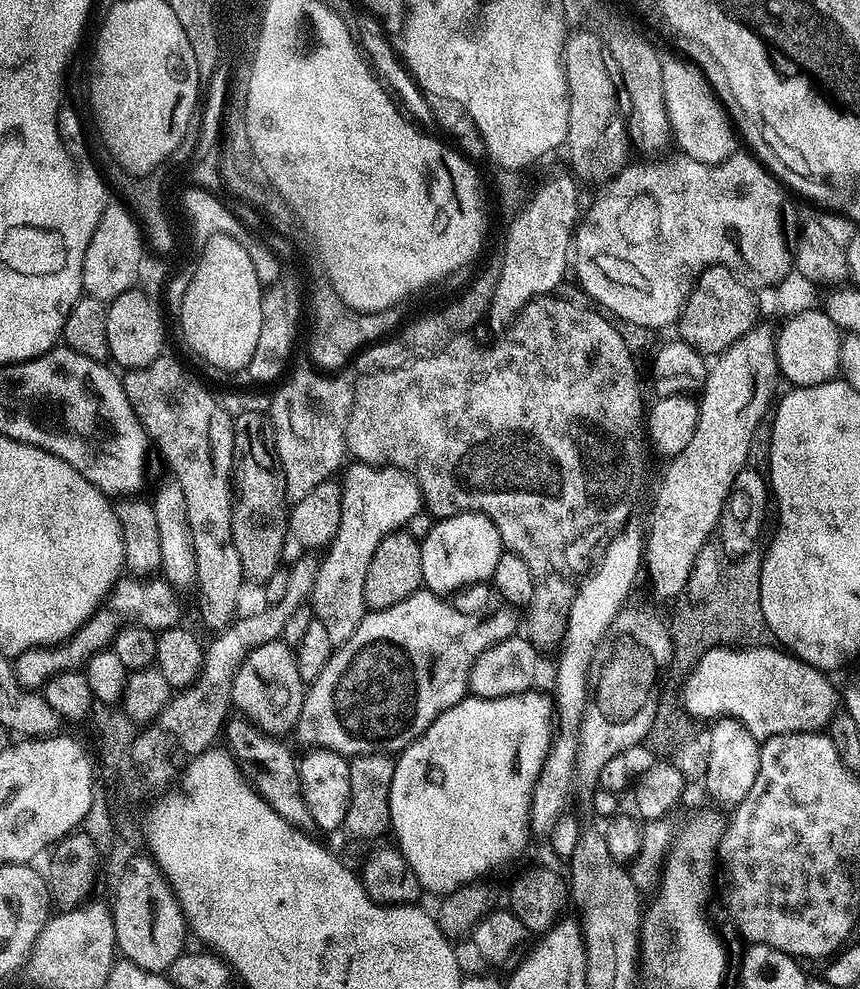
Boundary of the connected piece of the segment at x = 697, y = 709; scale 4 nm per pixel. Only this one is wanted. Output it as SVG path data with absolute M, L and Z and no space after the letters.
M719 646L705 653L686 676L684 690L682 688L682 703L694 718L725 716L740 720L746 730L750 730L750 734L754 734L754 738L761 742L787 732L818 732L827 729L828 723L842 704L838 688L836 692L835 686L824 676L827 675L821 669L810 666L791 652L776 646Z

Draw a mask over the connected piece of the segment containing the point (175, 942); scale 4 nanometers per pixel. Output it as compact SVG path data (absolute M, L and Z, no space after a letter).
M151 855L132 856L128 865L120 872L116 880L116 889L112 892L110 907L112 910L112 921L114 922L114 934L116 935L116 946L119 955L129 960L134 966L138 966L147 972L167 973L170 962L178 958L186 950L184 944L184 932L186 936L186 925L184 915L180 909L180 903L176 900L172 888L168 885L168 879L160 873Z

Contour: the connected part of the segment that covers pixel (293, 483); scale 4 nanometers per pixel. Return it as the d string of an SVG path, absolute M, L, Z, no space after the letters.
M293 367L292 377L290 372L279 385L281 388L270 396L270 419L276 432L276 449L286 478L288 498L292 502L306 498L306 494L323 480L333 479L334 472L345 463L344 431L352 409L351 383L347 384L340 374L325 374L315 367L307 367Z

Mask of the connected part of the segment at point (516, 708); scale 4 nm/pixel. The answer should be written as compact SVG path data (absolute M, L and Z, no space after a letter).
M536 691L493 700L459 700L399 753L394 782L390 782L390 832L396 835L395 847L418 874L425 893L447 894L463 884L477 883L487 872L518 859L527 850L532 791L554 739L553 697Z

